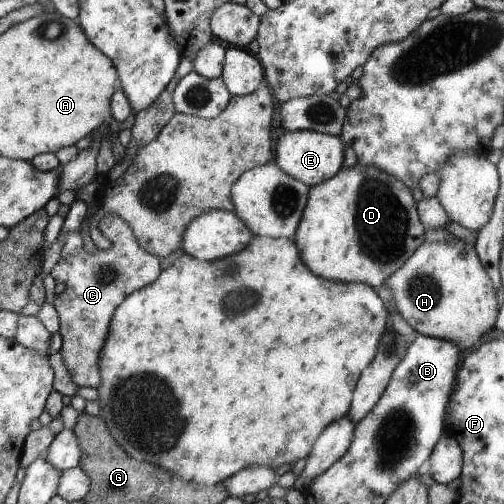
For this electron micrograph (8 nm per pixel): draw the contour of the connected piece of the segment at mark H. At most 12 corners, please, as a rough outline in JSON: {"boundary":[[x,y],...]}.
{"boundary":[[423,246],[386,282],[417,335],[462,354],[497,326],[476,248]]}

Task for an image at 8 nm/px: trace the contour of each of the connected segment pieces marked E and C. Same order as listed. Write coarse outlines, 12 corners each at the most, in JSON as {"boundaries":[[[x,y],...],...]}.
{"boundaries":[[[286,131],[276,164],[309,187],[343,168],[338,136]],[[122,216],[108,250],[60,258],[54,306],[72,382],[98,388],[114,312],[160,260]]]}

